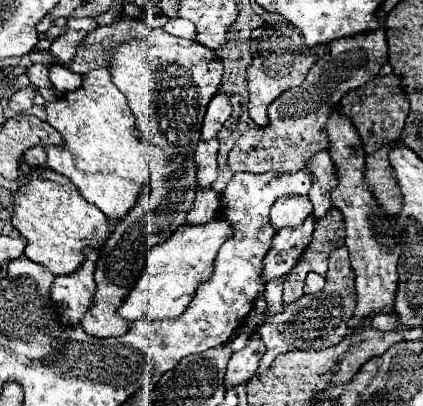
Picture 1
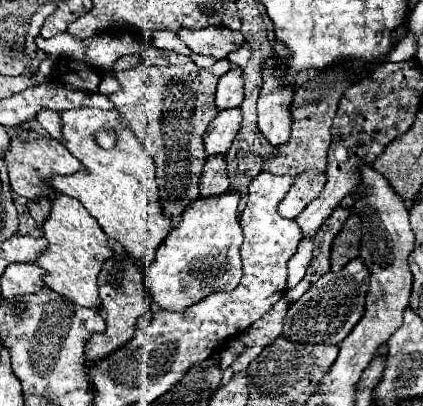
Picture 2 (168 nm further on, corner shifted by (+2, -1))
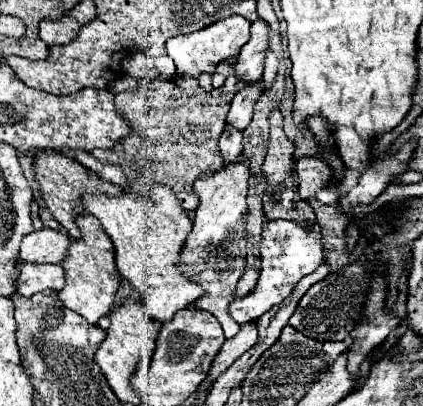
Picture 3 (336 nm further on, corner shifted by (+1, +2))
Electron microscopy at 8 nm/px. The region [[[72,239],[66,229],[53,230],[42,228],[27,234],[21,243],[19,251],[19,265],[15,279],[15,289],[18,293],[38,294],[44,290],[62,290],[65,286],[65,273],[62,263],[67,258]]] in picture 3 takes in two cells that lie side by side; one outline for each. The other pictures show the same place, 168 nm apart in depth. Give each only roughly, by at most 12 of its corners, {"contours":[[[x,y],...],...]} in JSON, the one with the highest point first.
{"contours":[[[42,228],[22,239],[19,263],[60,264],[72,239]],[[60,264],[17,265],[15,289],[38,294],[62,290]]]}

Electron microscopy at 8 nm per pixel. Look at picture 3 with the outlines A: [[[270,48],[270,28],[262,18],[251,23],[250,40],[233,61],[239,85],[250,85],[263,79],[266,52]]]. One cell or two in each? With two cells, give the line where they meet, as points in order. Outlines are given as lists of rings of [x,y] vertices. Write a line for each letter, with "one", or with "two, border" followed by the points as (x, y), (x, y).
A: one

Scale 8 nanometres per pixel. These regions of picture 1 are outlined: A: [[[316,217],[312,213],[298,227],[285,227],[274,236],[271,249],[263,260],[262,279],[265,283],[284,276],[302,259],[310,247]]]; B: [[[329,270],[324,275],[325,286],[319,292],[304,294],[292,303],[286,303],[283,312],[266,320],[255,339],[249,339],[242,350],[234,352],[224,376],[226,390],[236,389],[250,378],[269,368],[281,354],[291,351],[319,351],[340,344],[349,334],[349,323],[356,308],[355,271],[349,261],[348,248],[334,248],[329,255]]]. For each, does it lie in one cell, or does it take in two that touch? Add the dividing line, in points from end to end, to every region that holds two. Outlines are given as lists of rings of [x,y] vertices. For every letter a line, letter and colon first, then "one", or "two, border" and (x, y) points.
A: one
B: two, border (257, 335), (263, 342), (265, 350), (254, 375)

